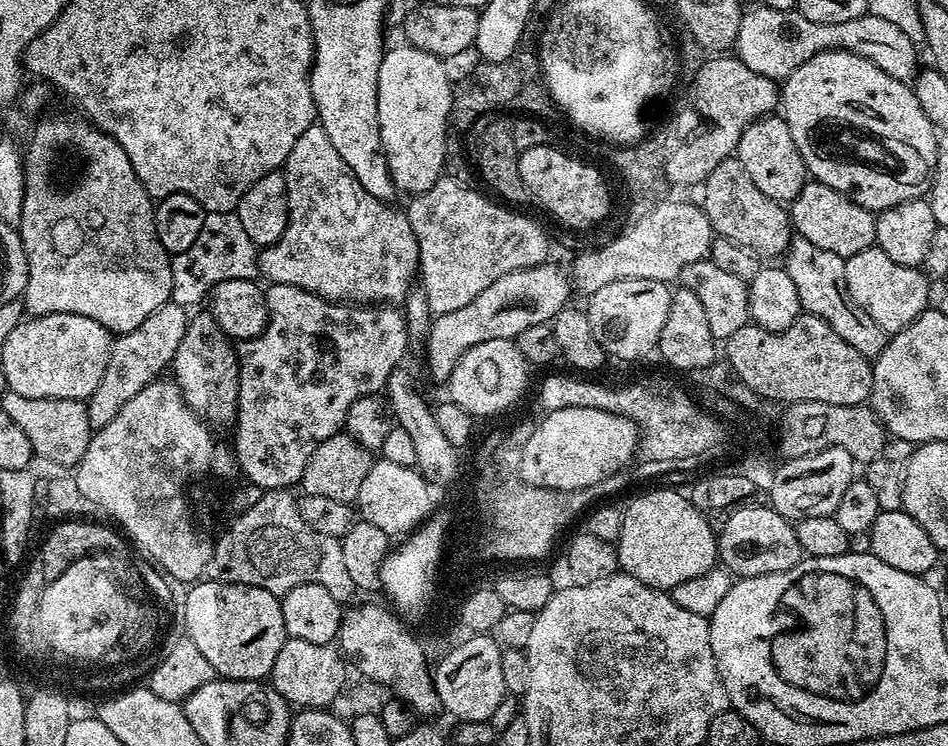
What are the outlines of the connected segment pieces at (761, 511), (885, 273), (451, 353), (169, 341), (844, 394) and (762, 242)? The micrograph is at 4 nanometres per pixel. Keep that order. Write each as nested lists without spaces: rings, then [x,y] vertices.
[[[741,506],[729,513],[723,521],[724,529],[718,532],[718,560],[723,567],[732,573],[733,577],[765,576],[766,574],[778,574],[790,570],[802,559],[802,551],[793,521],[788,520],[782,514],[778,514],[770,506],[764,508],[752,508],[753,506]]]
[[[875,246],[847,257],[844,265],[846,290],[850,290],[850,298],[854,298],[857,306],[866,310],[866,314],[870,314],[870,318],[874,318],[874,322],[878,322],[884,332],[901,332],[916,321],[928,307],[927,286],[930,280],[920,268],[901,266]]]
[[[552,263],[502,274],[494,286],[486,286],[486,290],[482,290],[474,302],[466,302],[462,310],[450,310],[450,314],[435,317],[422,345],[422,352],[428,359],[429,374],[440,382],[447,382],[466,350],[494,338],[515,340],[522,330],[555,320],[569,303],[568,295],[573,294],[574,288],[569,273]]]
[[[167,303],[158,306],[142,322],[142,326],[134,326],[134,330],[121,332],[112,341],[110,350],[110,362],[106,362],[106,374],[102,374],[102,382],[98,382],[98,390],[89,396],[86,405],[88,408],[89,426],[92,430],[98,430],[138,394],[150,381],[157,379],[160,372],[171,365],[174,354],[178,350],[182,338],[186,334],[186,326],[190,319],[190,312],[187,307],[182,305]]]
[[[801,314],[790,327],[781,332],[771,332],[750,322],[742,326],[742,330],[730,334],[726,348],[726,362],[736,377],[769,402],[784,400],[785,405],[794,402],[830,402],[834,406],[854,406],[868,404],[872,399],[872,365],[869,357],[854,350],[850,342],[838,338],[838,334],[834,334],[834,330],[830,330],[828,323],[820,316]]]
[[[729,158],[718,162],[702,185],[704,201],[702,207],[710,222],[713,233],[719,239],[729,240],[738,246],[748,248],[761,257],[781,257],[788,251],[794,239],[794,229],[789,209],[774,198],[766,198],[758,186],[754,186],[750,174],[742,170],[742,162]]]

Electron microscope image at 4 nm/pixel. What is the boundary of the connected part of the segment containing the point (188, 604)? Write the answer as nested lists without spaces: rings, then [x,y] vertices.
[[[204,578],[193,583],[184,596],[184,628],[187,639],[198,646],[198,651],[214,666],[217,677],[226,680],[264,680],[271,677],[274,658],[288,639],[282,622],[280,597],[270,590],[241,584],[223,584]]]

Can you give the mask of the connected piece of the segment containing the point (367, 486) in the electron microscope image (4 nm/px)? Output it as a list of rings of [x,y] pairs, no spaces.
[[[376,458],[358,490],[354,504],[358,509],[359,519],[370,522],[370,526],[378,526],[378,530],[385,532],[390,538],[404,538],[432,515],[432,493],[433,489],[416,468],[397,466],[394,462]]]

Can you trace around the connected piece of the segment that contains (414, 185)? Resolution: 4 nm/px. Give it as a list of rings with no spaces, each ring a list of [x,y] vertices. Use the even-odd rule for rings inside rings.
[[[400,42],[397,48],[389,47],[378,70],[378,126],[386,162],[390,166],[390,178],[394,178],[401,193],[419,194],[430,190],[434,182],[442,178],[444,151],[448,148],[448,132],[452,118],[453,82],[446,78],[441,57],[426,50],[413,48],[407,42]]]

